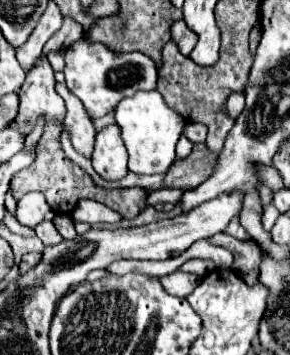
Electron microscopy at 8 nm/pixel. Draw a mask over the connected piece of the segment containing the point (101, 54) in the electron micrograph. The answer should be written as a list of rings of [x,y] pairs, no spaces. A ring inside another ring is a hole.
[[[87,36],[65,50],[65,84],[83,102],[91,118],[101,118],[111,112],[123,96],[133,96],[139,90],[157,88],[157,68],[151,58],[141,52],[113,52],[103,44],[89,44]]]

